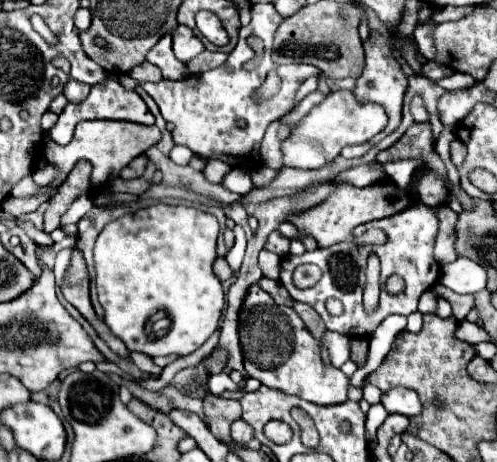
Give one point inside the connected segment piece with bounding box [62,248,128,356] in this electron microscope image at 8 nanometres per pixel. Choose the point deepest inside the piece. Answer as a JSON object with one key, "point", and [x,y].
{"point":[75,286]}

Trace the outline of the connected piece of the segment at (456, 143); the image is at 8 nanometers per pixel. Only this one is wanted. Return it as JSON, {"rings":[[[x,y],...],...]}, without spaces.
{"rings":[[[458,138],[452,140],[452,144],[450,144],[450,156],[452,156],[452,162],[454,162],[456,166],[460,166],[462,160],[466,158],[466,148],[464,148],[464,144],[462,144]]]}

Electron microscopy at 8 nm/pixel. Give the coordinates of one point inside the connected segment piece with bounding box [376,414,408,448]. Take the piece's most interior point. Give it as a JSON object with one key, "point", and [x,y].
{"point":[395,423]}

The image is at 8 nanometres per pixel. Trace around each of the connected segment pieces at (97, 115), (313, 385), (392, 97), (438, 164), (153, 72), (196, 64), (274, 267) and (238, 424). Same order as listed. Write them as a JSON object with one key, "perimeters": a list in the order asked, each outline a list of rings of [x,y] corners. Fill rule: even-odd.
{"perimeters":[[[[104,80],[100,84],[94,84],[84,102],[68,104],[64,108],[64,112],[58,116],[58,122],[54,124],[54,128],[50,130],[52,140],[56,144],[68,144],[72,140],[72,132],[74,132],[76,124],[82,120],[124,120],[124,122],[134,122],[134,124],[144,124],[144,126],[154,124],[154,116],[148,110],[148,106],[144,104],[144,100],[134,90],[126,90],[114,80]]],[[[260,286],[250,288],[240,312],[240,342],[246,374],[260,380],[264,386],[322,406],[342,404],[348,400],[346,394],[350,378],[342,370],[322,362],[320,342],[306,330],[294,308],[274,304],[272,296],[268,296]]],[[[376,32],[370,34],[370,40],[364,42],[364,50],[366,50],[366,68],[362,72],[362,76],[356,80],[356,86],[352,90],[352,94],[356,96],[356,100],[360,104],[366,104],[366,102],[374,102],[374,104],[380,104],[386,114],[388,114],[388,124],[384,128],[384,132],[376,134],[376,138],[372,138],[370,142],[366,144],[360,144],[360,146],[346,146],[342,150],[342,156],[344,158],[360,158],[362,154],[366,154],[376,142],[380,142],[384,136],[388,136],[392,130],[396,130],[400,126],[400,120],[402,120],[402,98],[404,98],[404,90],[408,86],[408,80],[406,80],[406,74],[402,72],[400,64],[394,60],[394,56],[388,52],[388,46],[384,44],[384,38]]],[[[430,122],[412,124],[394,146],[378,152],[376,162],[384,164],[384,162],[396,162],[396,160],[404,160],[404,158],[424,158],[426,168],[434,170],[444,182],[448,182],[446,166],[444,166],[444,162],[440,160],[440,156],[436,154],[434,146],[432,146]]],[[[144,62],[136,68],[132,68],[132,72],[128,72],[128,76],[132,76],[138,82],[158,82],[158,80],[162,80],[160,68],[154,68],[150,62]]],[[[204,50],[200,52],[196,58],[192,58],[192,62],[186,62],[186,68],[190,74],[200,74],[200,72],[206,72],[210,68],[216,68],[220,66],[228,56],[224,52],[210,52],[210,50]]],[[[262,250],[260,252],[260,268],[264,272],[266,278],[272,278],[272,280],[278,280],[278,274],[280,274],[280,256],[274,254],[274,252],[268,252],[268,250]]],[[[236,420],[236,422],[232,424],[230,436],[232,436],[232,440],[236,440],[236,442],[240,442],[240,444],[246,444],[248,440],[252,440],[254,432],[252,432],[252,428],[250,428],[244,420]]]]}

